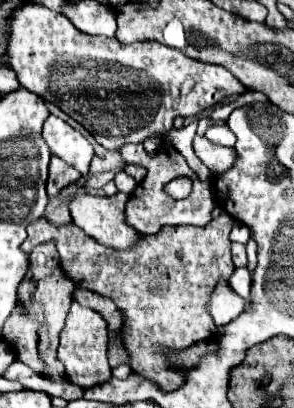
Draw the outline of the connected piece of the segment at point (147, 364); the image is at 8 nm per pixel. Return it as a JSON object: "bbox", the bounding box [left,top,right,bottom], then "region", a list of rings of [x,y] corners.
{"bbox":[21,218,235,392],"region":[[[41,218],[29,224],[26,230],[27,238],[21,244],[23,252],[29,254],[35,246],[53,240],[61,268],[75,288],[103,294],[115,300],[125,312],[123,340],[131,354],[131,368],[137,374],[147,372],[153,376],[153,382],[165,392],[178,389],[184,376],[165,355],[215,334],[217,328],[207,304],[219,280],[229,282],[235,270],[231,262],[229,234],[203,234],[201,226],[165,226],[157,234],[145,236],[137,248],[117,252],[101,248],[101,244],[81,232],[75,224],[57,228],[47,218]]]}

